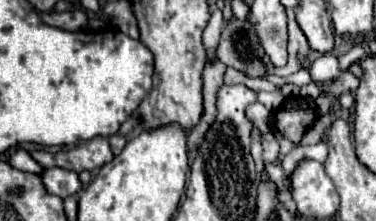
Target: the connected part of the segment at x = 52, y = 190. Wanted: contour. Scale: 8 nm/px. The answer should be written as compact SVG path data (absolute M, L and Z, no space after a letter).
M46 168L42 172L42 182L44 182L48 194L54 194L60 198L72 196L74 192L78 192L82 188L78 174L64 170L64 168Z

